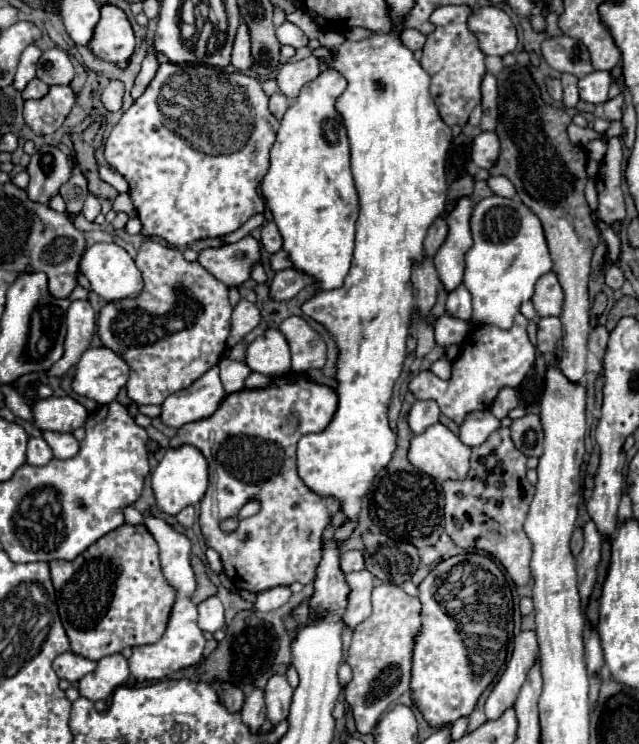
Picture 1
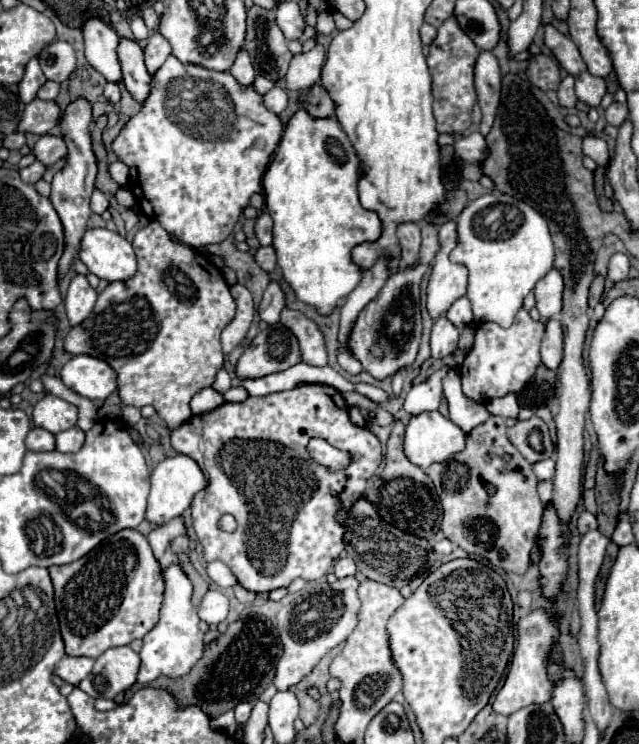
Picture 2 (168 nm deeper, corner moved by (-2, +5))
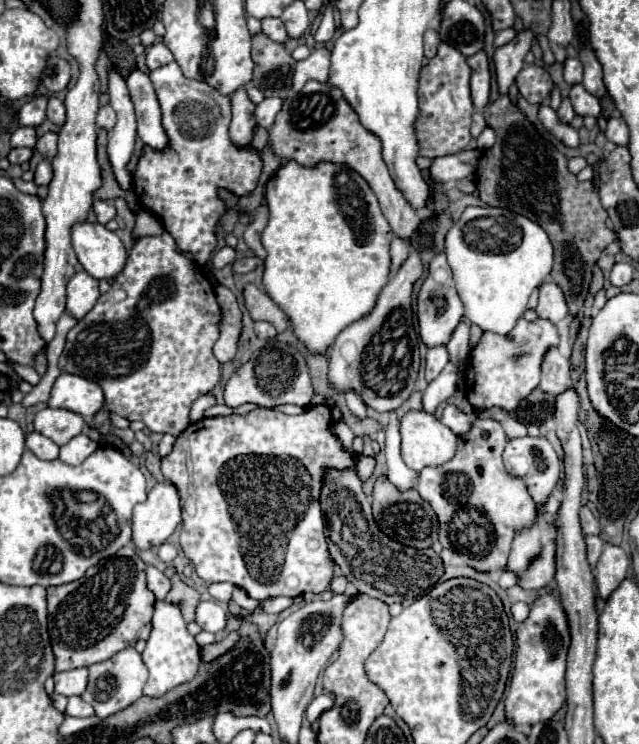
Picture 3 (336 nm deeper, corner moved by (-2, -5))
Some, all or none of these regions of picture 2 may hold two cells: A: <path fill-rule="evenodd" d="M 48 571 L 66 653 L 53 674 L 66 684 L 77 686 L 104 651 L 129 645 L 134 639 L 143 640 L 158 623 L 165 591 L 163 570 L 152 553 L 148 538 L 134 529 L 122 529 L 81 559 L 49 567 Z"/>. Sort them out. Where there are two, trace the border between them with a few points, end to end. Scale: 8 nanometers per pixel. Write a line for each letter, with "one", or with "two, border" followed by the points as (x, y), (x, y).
A: two, border (66, 655), (90, 656), (94, 660)

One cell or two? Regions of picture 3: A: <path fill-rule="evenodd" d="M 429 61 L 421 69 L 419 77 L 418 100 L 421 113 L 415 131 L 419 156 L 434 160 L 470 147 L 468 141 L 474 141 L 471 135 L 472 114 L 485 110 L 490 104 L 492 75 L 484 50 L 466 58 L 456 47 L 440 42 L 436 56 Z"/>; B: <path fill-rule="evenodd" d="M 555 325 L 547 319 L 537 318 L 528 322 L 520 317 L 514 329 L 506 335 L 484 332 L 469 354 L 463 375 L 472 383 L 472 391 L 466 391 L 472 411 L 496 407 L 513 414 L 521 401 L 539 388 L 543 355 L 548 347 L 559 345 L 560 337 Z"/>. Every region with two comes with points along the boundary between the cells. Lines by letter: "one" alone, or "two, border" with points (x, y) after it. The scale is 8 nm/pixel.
A: two, border (467, 58), (466, 61), (470, 70), (470, 97), (476, 110)
B: one

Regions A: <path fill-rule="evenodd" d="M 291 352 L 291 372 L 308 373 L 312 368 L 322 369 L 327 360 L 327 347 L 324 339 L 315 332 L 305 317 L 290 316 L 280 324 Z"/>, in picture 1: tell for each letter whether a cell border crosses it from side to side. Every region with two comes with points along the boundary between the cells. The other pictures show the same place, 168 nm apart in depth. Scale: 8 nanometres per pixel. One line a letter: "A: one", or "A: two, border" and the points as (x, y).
A: one

